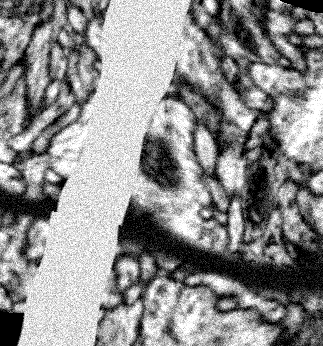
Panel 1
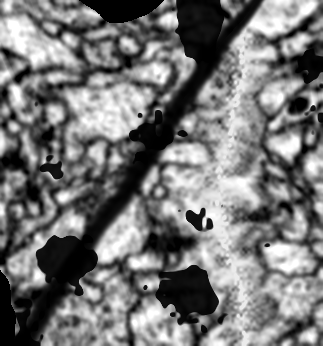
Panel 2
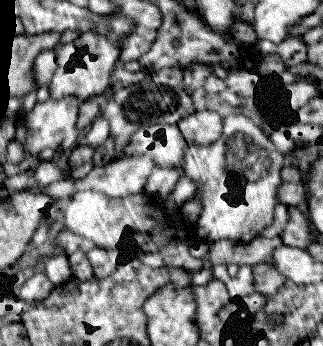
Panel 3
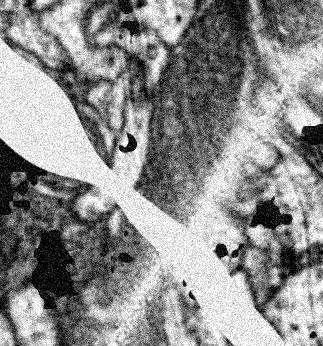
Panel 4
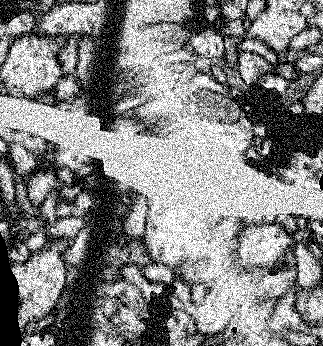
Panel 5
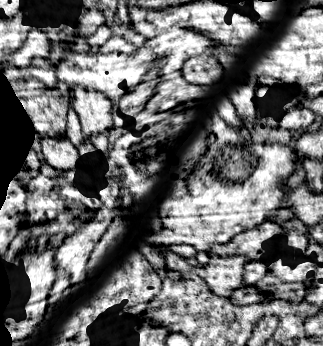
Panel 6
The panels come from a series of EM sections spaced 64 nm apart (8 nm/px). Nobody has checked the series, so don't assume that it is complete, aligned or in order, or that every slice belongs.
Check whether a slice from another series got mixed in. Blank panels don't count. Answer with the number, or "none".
4

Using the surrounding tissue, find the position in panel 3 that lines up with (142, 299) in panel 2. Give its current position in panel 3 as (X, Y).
(152, 287)

